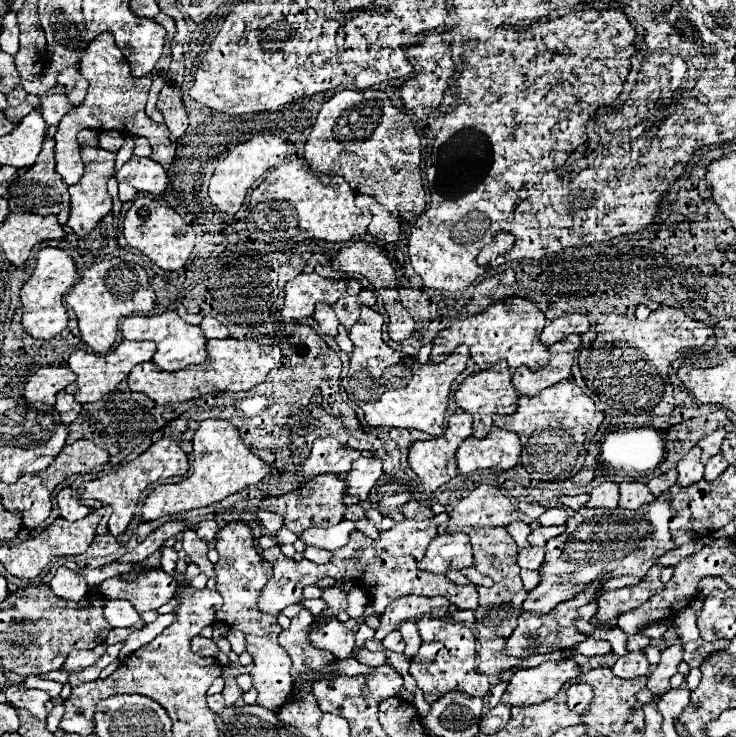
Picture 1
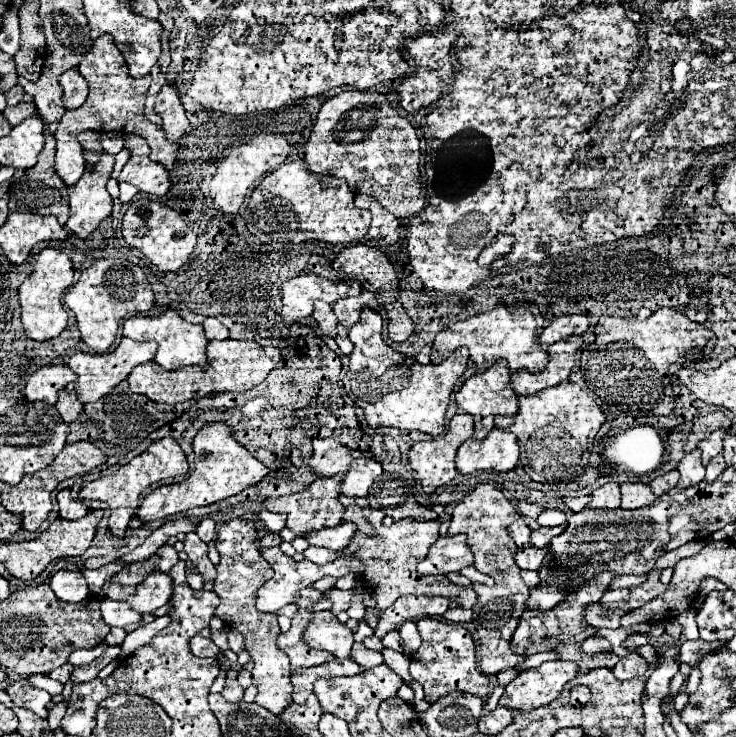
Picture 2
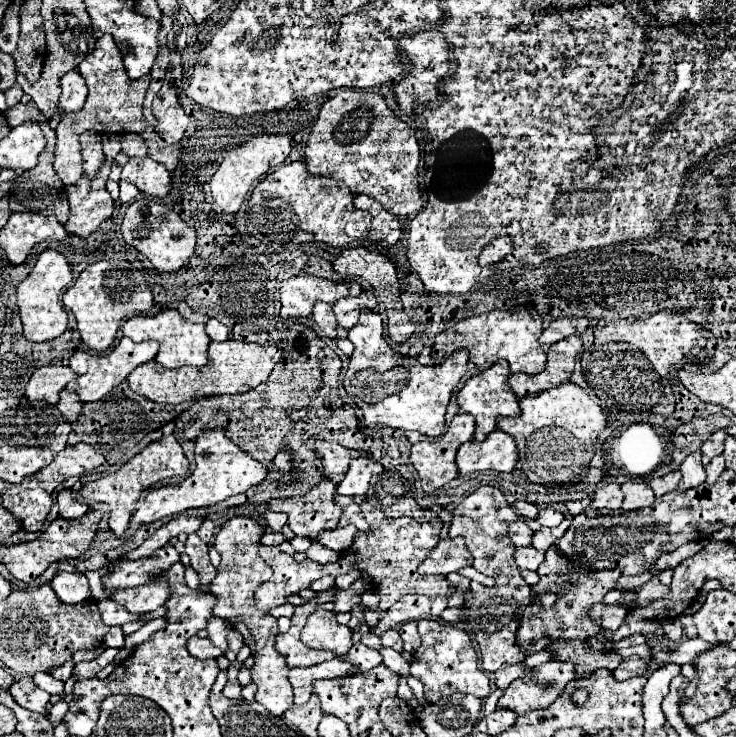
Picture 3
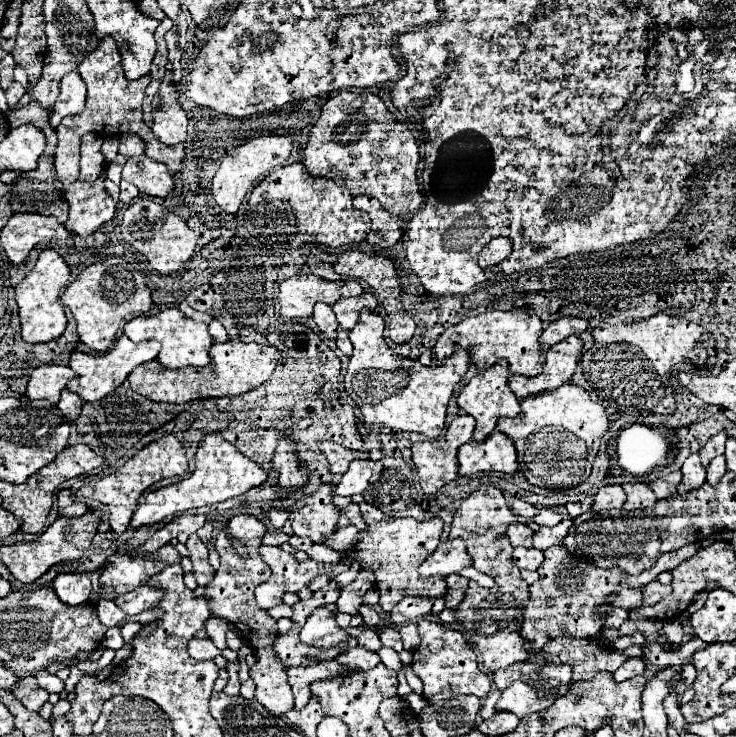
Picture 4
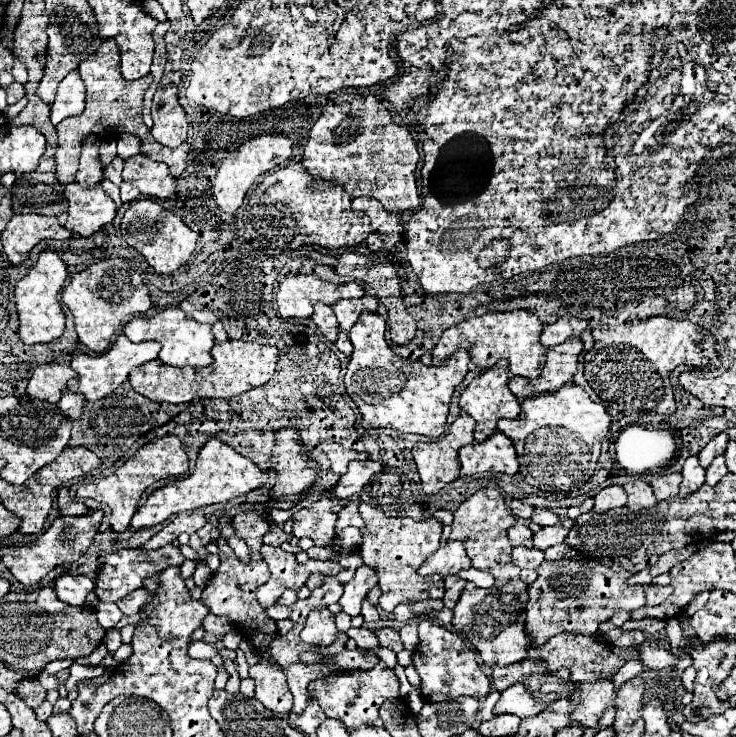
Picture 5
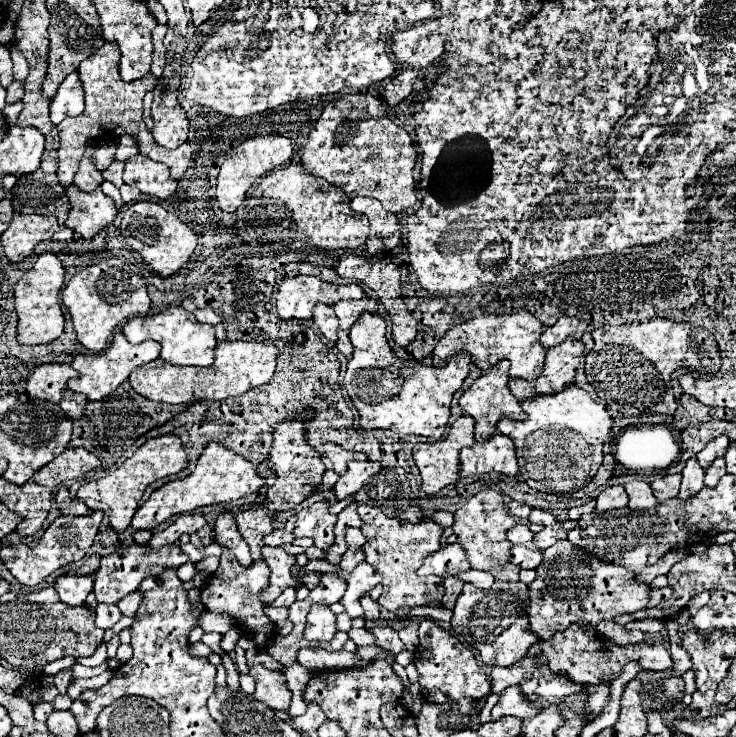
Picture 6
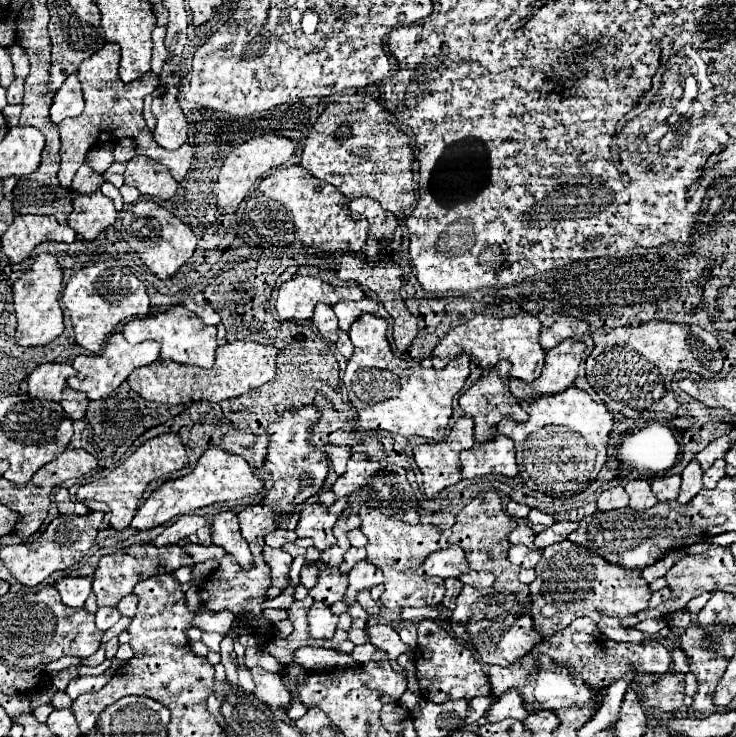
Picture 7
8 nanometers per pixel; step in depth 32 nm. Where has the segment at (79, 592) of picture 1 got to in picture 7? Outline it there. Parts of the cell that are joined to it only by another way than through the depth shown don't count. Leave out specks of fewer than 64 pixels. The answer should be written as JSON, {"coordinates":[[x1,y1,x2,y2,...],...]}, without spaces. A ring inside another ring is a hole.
{"coordinates":[[72,576,58,578,56,580,56,590,60,592,62,602,66,606,80,608,80,606,84,606,86,598,92,592,92,580,90,578,72,578]]}

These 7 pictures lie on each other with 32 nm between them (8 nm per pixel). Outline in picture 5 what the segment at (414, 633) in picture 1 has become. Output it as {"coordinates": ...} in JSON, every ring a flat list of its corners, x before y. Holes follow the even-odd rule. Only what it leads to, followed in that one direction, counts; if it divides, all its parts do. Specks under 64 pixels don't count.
{"coordinates":[[410,622,410,624,402,626,402,628,400,628,400,638,402,638,402,642,404,642,404,648,412,652,412,650,418,646,418,642,420,642,418,632,416,632,416,622]]}

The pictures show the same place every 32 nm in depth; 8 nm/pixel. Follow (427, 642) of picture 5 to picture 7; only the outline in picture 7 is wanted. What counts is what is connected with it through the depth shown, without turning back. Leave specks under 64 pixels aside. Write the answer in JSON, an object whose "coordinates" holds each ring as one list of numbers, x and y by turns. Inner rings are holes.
{"coordinates":[[422,620,418,624,418,646,414,652,414,662,418,668,420,692,426,700,436,704,448,700,472,700,476,696,490,696,490,684,486,672,476,662,470,650,466,650,456,638,452,638,434,620]]}

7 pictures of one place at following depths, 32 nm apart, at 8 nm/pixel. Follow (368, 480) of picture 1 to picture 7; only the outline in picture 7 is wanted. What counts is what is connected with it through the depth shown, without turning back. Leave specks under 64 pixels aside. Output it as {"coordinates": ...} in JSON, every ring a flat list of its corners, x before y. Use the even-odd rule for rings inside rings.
{"coordinates":[[348,460,346,472,342,476,338,476,338,480,332,484,332,492,338,498,344,498,344,496,352,494,356,488,360,488,360,484,364,482,364,478,376,474,378,470,380,470,378,462,370,462,370,460,354,462,354,460]]}

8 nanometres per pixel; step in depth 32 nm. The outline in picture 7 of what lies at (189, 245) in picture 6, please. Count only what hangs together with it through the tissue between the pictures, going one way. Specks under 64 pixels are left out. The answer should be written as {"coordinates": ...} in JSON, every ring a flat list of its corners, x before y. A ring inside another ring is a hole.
{"coordinates":[[140,200,122,214,122,238,130,244,132,252,140,256,144,266,148,266,161,280,172,278,178,268,190,260,198,244,198,238,188,224,152,200]]}

